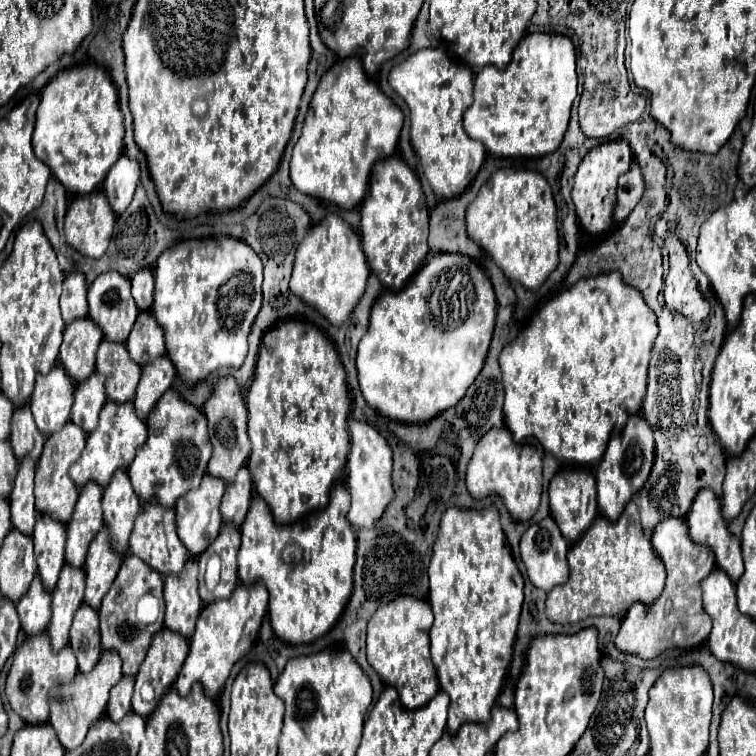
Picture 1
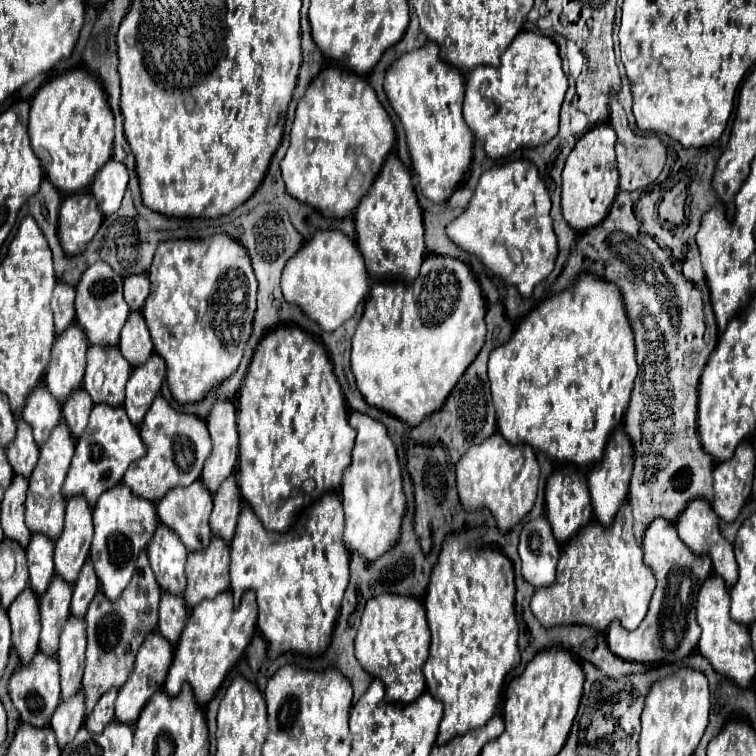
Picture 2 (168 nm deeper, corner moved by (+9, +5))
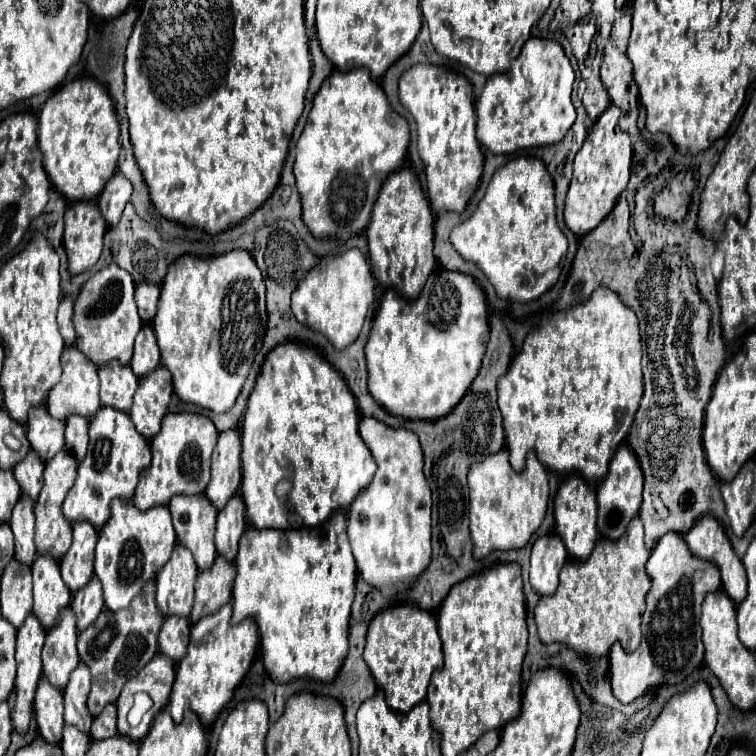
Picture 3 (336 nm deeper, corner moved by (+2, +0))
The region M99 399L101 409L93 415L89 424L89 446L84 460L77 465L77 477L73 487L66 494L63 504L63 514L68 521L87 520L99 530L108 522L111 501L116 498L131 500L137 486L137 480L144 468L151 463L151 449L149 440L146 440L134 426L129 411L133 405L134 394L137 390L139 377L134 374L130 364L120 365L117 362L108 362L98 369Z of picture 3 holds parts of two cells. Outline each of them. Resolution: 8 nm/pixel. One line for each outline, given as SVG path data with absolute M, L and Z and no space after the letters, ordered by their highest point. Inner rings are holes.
M108 362L99 366L97 375L101 406L115 407L118 411L129 413L139 383L139 377L130 364Z
M101 406L101 409L89 418L89 446L84 460L77 465L77 477L73 487L66 494L63 504L63 514L68 521L87 520L99 530L108 522L111 501L116 498L131 500L137 486L137 480L144 468L151 463L151 449L146 440L134 426L129 413L118 411L115 407Z

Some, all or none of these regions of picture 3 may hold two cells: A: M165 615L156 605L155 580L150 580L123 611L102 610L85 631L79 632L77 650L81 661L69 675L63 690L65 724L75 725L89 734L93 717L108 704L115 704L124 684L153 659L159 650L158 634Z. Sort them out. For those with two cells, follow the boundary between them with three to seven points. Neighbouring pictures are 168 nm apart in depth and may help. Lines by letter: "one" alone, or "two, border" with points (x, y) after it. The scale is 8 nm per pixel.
A: two, border (81, 660), (87, 665), (90, 673), (90, 689), (86, 704), (92, 717)

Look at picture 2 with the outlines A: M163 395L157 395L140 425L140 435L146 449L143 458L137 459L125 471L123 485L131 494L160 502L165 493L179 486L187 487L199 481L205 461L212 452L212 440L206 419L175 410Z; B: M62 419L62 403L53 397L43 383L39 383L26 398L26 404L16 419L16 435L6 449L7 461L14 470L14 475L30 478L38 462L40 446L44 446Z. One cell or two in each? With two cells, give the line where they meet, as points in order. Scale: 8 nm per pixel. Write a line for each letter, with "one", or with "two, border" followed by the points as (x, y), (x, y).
A: one
B: two, border (20, 415), (29, 426), (34, 442), (39, 447)

